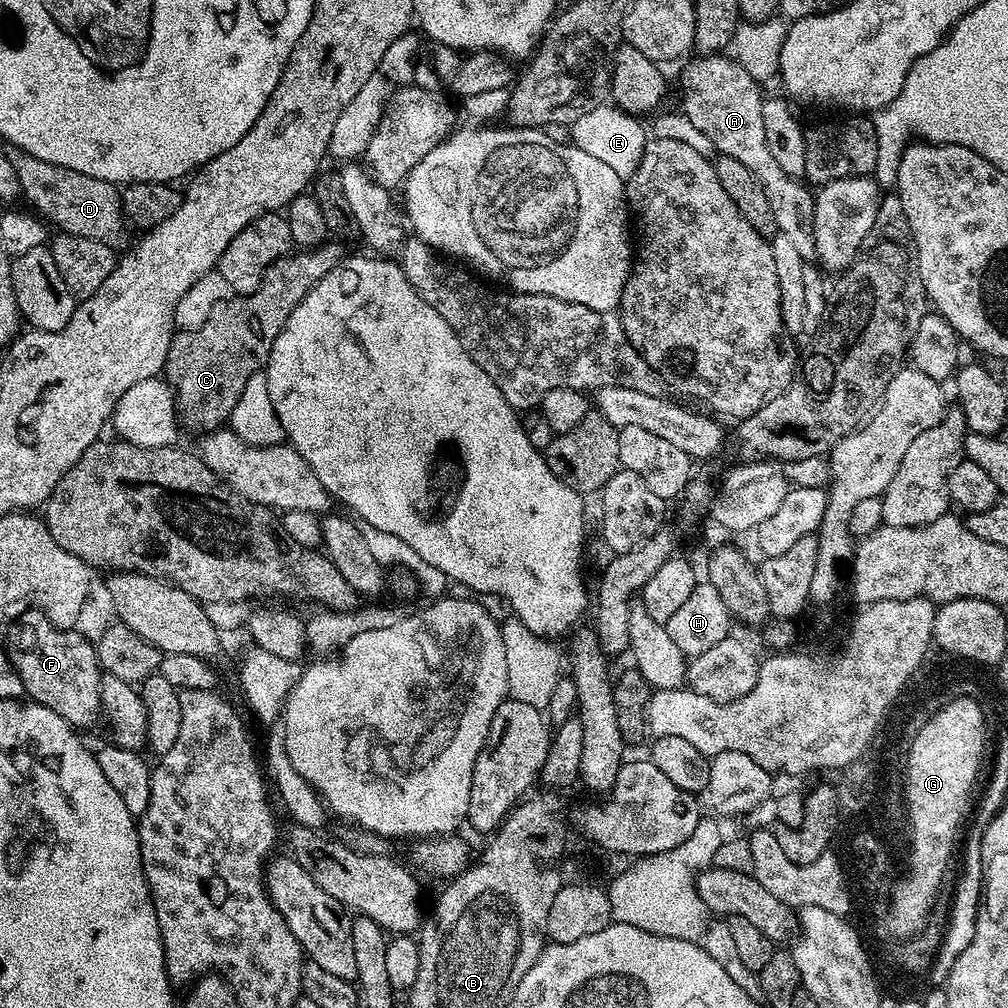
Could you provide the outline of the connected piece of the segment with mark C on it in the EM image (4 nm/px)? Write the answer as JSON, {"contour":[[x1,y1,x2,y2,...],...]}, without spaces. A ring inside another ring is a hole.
{"contour":[[327,240,318,248,284,255,267,267,263,282,255,293,248,296,231,295,217,302,202,327,183,333,181,339,180,336,173,339,164,374,168,384,176,391,181,421,185,421,197,436,219,431,229,421,236,404,251,385,254,372,259,371,272,341,275,340,275,332,284,328,290,314,304,303,306,294,315,288,317,282,343,265,341,262,347,254,348,250,342,243]]}

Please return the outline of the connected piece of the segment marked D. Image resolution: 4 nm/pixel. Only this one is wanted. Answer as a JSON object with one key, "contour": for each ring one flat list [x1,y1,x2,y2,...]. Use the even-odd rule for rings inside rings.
{"contour":[[11,149,8,157,18,174,23,199,36,207,35,211,41,217,46,216,56,224,61,233,91,238,94,242,102,242,117,252,126,252,133,247,119,185,65,167,54,166,53,163,35,158,20,149]]}

